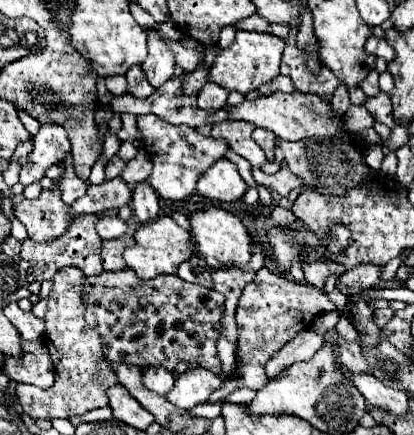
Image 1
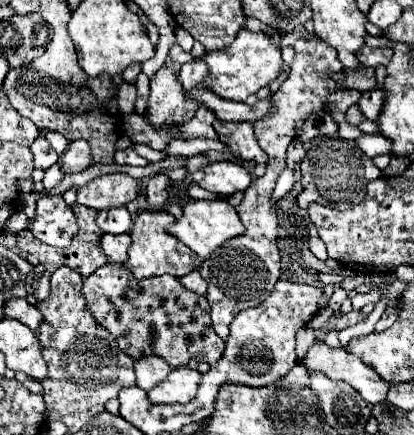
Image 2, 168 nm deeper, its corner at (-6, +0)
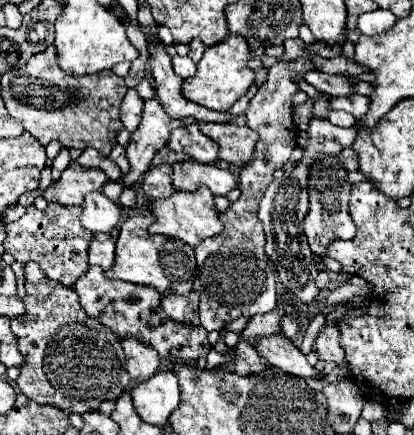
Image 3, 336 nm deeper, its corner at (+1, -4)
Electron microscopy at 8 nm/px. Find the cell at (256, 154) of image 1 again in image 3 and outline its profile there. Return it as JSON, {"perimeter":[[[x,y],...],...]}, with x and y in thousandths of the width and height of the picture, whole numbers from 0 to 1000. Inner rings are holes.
{"perimeter":[[[483,283],[493,310],[531,333],[531,366],[551,379],[599,379],[618,347],[623,310],[604,292],[575,292],[565,283]]]}

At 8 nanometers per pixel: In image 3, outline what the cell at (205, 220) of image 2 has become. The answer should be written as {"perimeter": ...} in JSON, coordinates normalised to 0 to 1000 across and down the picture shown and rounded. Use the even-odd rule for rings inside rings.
{"perimeter":[[[478,434],[473,444],[449,444],[449,439],[425,439],[401,457],[386,462],[367,462],[357,467],[367,490],[377,494],[377,513],[362,522],[367,536],[386,536],[401,545],[420,545],[444,554],[459,568],[483,563],[488,549],[498,545],[517,545],[522,536],[531,536],[531,526],[541,526],[531,499],[527,499],[527,480],[517,471],[517,448],[502,434]]]}

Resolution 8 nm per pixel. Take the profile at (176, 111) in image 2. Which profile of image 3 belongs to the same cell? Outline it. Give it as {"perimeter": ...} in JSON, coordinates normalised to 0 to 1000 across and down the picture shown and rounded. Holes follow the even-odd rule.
{"perimeter":[[[377,223],[348,232],[348,255],[343,255],[343,278],[329,297],[329,306],[319,306],[314,315],[314,333],[304,338],[309,352],[309,370],[314,370],[314,398],[304,407],[295,407],[300,425],[319,425],[324,416],[333,416],[353,393],[357,379],[367,370],[367,361],[377,356],[377,347],[386,347],[401,329],[406,315],[415,306],[415,297],[449,287],[454,274],[415,274],[406,269],[406,260],[396,260],[386,232],[377,232]]]}

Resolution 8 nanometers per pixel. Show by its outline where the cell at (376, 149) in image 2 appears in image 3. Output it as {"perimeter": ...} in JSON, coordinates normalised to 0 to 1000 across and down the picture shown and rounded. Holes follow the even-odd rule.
{"perimeter":[[[850,338],[831,343],[831,347],[821,352],[821,366],[826,366],[826,379],[831,379],[841,393],[860,393],[860,389],[865,389],[865,356],[860,356],[860,347],[855,347]]]}

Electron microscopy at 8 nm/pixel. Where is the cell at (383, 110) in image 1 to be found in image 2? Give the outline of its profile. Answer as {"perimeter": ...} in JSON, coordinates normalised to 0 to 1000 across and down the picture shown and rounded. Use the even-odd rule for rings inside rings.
{"perimeter":[[[920,205],[882,209],[867,223],[867,251],[882,264],[882,274],[901,274],[906,278],[906,269],[915,269],[915,251],[925,246],[925,228],[930,228],[930,214]]]}

